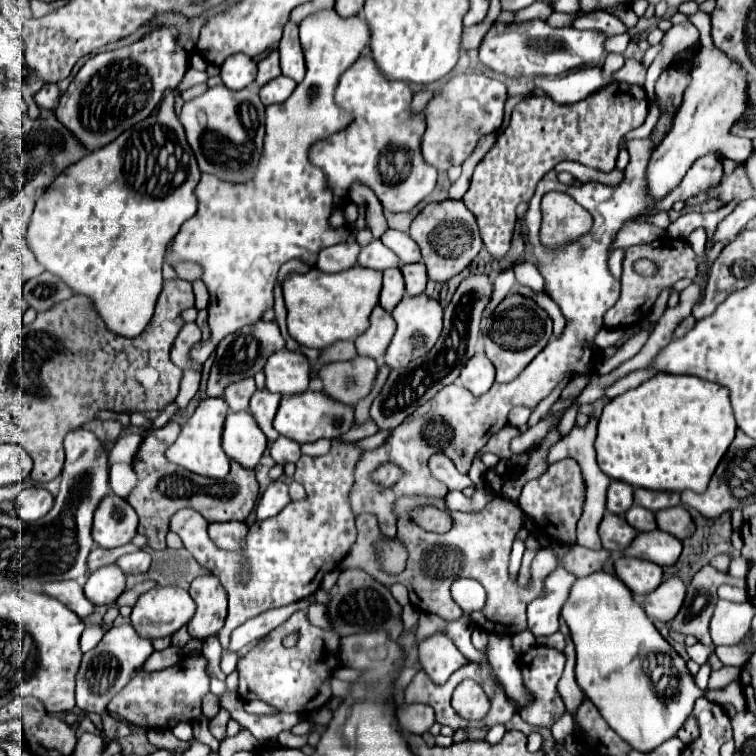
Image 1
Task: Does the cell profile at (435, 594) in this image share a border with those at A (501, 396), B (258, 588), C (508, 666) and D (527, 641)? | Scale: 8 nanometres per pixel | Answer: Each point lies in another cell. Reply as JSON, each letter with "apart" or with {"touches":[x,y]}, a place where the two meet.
{"A":{"touches":[397,513]},"B":{"touches":[355,539]},"C":{"touches":[501,635]},"D":{"touches":[518,632]}}

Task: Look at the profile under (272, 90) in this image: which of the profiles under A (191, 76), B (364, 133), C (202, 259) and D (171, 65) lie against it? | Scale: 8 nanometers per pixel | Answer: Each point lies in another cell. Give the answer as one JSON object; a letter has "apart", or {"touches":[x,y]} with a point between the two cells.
{"A":"apart","B":"apart","C":{"touches":[284,100]},"D":"apart"}

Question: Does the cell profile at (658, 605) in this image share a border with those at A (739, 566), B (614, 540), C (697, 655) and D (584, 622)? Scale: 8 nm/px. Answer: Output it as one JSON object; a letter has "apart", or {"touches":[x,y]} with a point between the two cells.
{"A":"apart","B":"apart","C":"apart","D":{"touches":[645,612]}}

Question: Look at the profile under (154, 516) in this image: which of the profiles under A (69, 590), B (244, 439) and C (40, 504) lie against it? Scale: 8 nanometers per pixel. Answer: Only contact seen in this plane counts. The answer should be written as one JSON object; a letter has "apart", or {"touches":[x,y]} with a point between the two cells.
{"A":"apart","B":{"touches":[242,465]},"C":"apart"}

